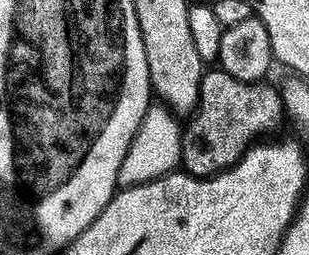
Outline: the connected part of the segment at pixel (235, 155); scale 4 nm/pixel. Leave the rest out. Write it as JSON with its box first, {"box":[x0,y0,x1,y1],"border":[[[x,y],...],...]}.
{"box":[182,69,286,179],"border":[[[221,69],[203,74],[198,110],[182,137],[182,165],[187,174],[210,179],[234,167],[260,140],[273,136],[286,114],[281,90],[268,84],[236,81]]]}

